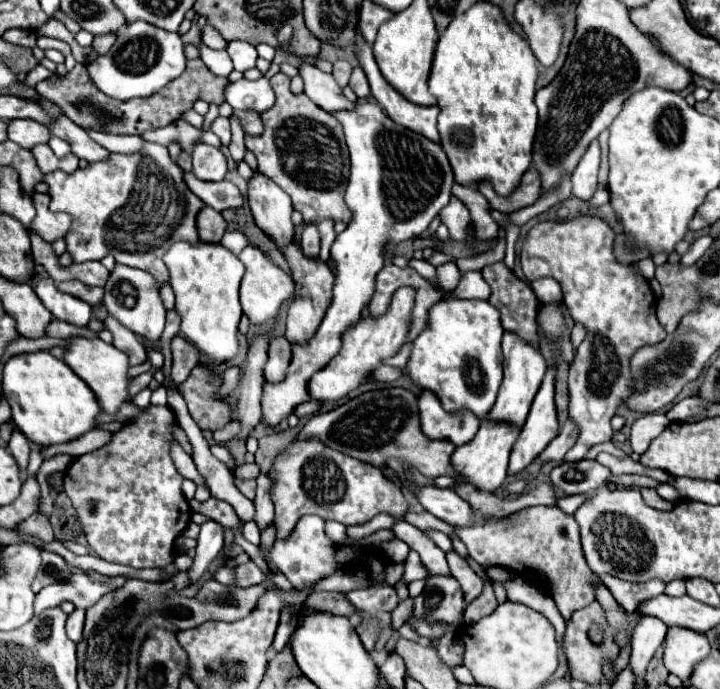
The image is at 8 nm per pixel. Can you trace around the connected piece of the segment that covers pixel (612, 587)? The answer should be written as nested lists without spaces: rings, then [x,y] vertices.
[[[604,575],[602,583],[608,587],[612,597],[616,599],[616,603],[628,613],[636,613],[644,601],[662,595],[664,587],[666,587],[660,581],[640,585],[640,583],[628,583],[622,579],[612,579],[612,575]]]

